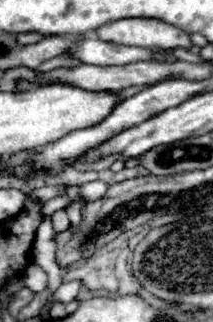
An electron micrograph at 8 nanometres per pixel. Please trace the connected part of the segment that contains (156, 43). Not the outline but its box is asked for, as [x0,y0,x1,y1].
[97,17,191,49]

